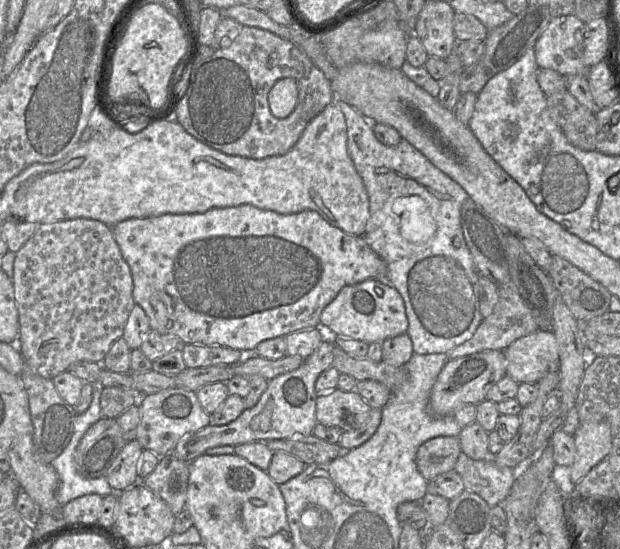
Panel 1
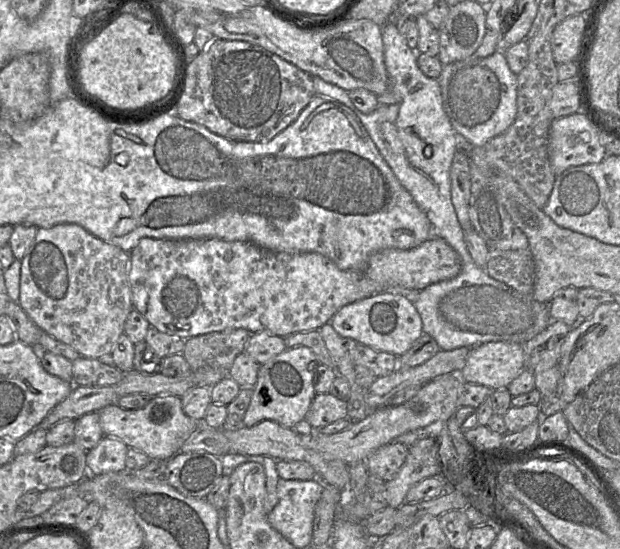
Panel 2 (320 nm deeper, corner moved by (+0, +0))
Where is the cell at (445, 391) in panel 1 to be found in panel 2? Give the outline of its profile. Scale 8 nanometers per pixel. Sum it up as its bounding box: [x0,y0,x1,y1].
[300,373,465,463]

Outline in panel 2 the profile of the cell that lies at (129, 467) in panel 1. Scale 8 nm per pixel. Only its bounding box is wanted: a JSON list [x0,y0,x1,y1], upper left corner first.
[87,436,129,476]

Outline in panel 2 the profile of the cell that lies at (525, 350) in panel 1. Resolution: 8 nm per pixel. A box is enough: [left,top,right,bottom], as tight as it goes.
[459,341,524,390]

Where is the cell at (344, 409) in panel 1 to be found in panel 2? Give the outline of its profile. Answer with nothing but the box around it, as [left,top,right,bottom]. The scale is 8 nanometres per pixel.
[304,393,347,429]

